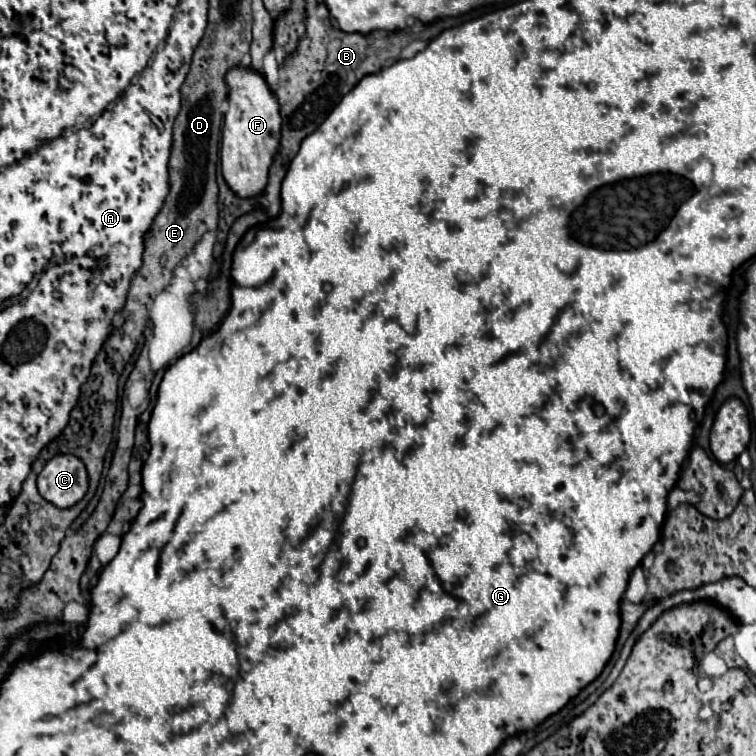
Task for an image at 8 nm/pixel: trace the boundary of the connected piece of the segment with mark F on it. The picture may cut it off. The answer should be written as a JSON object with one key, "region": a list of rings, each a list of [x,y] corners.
{"region":[[[250,68],[230,70],[226,74],[226,82],[230,88],[230,108],[224,116],[222,128],[222,176],[238,198],[254,198],[264,194],[268,184],[268,168],[272,166],[278,152],[282,126],[280,108],[266,80],[256,72],[250,72]]]}

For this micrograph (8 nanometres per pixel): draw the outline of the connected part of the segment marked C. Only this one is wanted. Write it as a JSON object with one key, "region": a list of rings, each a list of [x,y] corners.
{"region":[[[58,454],[46,462],[38,476],[38,490],[56,508],[72,508],[88,492],[88,472],[72,454]]]}

